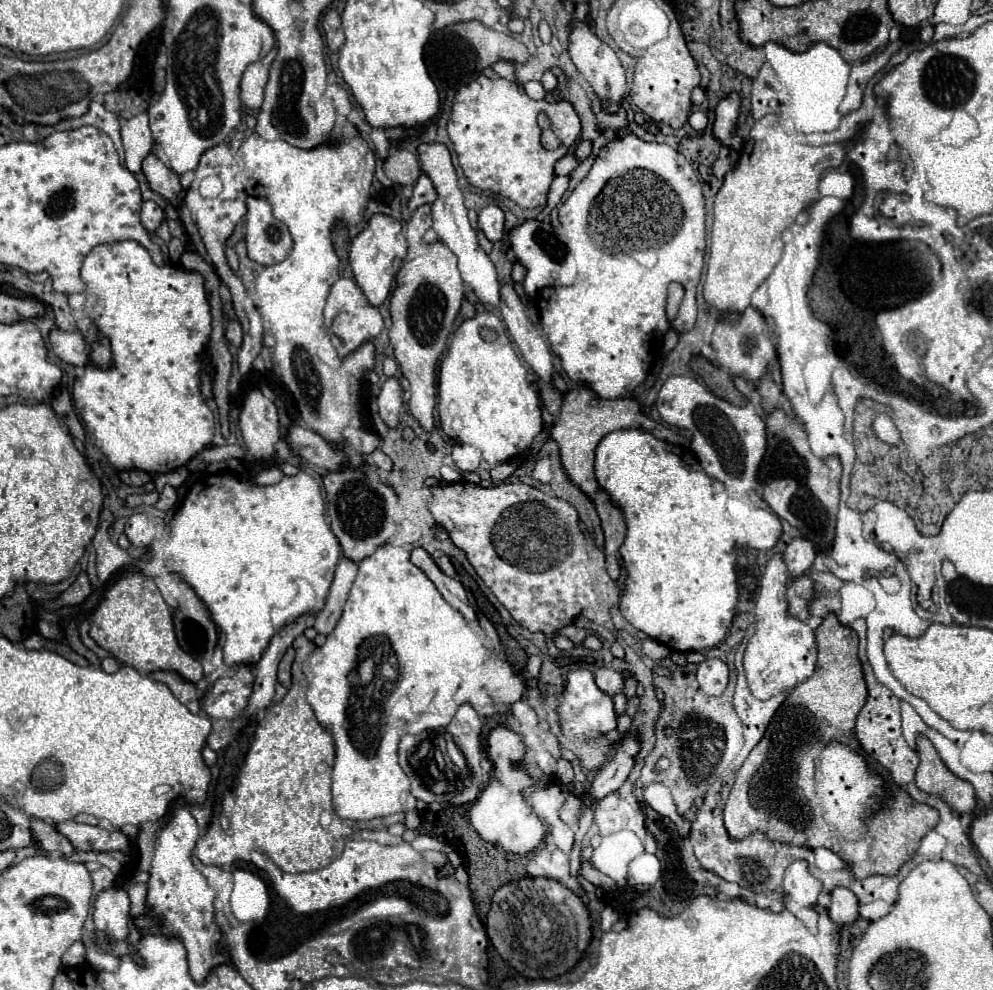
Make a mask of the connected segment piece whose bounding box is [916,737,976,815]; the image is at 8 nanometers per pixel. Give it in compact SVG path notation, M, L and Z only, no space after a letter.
M926 737L918 739L918 755L920 755L920 765L916 771L918 789L928 795L940 797L944 803L952 807L954 813L970 815L976 807L974 787L946 769L934 745Z

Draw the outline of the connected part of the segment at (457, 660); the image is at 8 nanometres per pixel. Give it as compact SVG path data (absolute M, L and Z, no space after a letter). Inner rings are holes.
M380 545L372 557L358 563L358 575L336 629L326 637L324 645L308 655L304 667L308 681L306 699L318 723L330 731L336 747L332 801L338 817L368 821L416 809L410 781L398 765L398 737L445 728L462 703L470 703L480 715L504 713L508 705L522 699L526 681L538 677L542 659L536 655L528 657L528 665L520 675L512 673L506 659L498 659L492 665L486 663L488 651L484 649L482 637L476 635L466 619L442 599L424 571L410 561L410 547ZM392 667L398 671L398 677L392 677Z

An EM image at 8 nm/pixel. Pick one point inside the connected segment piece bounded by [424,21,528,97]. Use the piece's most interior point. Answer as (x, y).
(455, 55)

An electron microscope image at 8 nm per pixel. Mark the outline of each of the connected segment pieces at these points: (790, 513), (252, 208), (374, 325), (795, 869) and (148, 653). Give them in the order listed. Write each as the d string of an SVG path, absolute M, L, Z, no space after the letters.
M782 409L766 415L766 433L768 433L768 451L760 467L762 497L772 507L772 511L796 527L802 537L812 541L818 553L824 553L832 547L836 513L840 501L840 475L842 465L838 457L820 459L816 457L806 439L804 427L794 415L786 415Z
M246 199L246 249L248 257L260 265L276 265L292 251L292 237L284 223L272 217L266 199Z
M346 277L338 279L330 289L330 295L328 295L328 301L324 307L324 323L328 325L328 331L334 333L332 341L334 341L334 347L338 351L340 359L344 359L352 351L356 351L364 341L368 341L368 337L370 339L378 337L384 329L380 311L368 309L368 303L366 303L362 291L358 289L358 285L354 283L354 279L346 279Z
M794 861L786 869L782 881L782 903L812 933L816 933L818 923L818 911L814 911L814 907L818 905L820 891L822 881L808 871L806 861Z
M142 573L120 577L90 613L88 620L90 637L118 661L134 667L140 673L174 671L188 683L198 683L204 677L202 665L180 649L174 635L172 613L164 603L156 583Z

